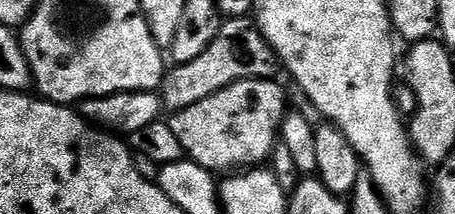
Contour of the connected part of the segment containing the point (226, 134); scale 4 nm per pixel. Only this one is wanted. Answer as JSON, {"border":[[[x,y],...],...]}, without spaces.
{"border":[[[275,79],[239,80],[175,113],[170,123],[178,142],[182,142],[185,157],[213,174],[263,165],[275,150],[280,124],[290,108],[283,86],[276,83]]]}

